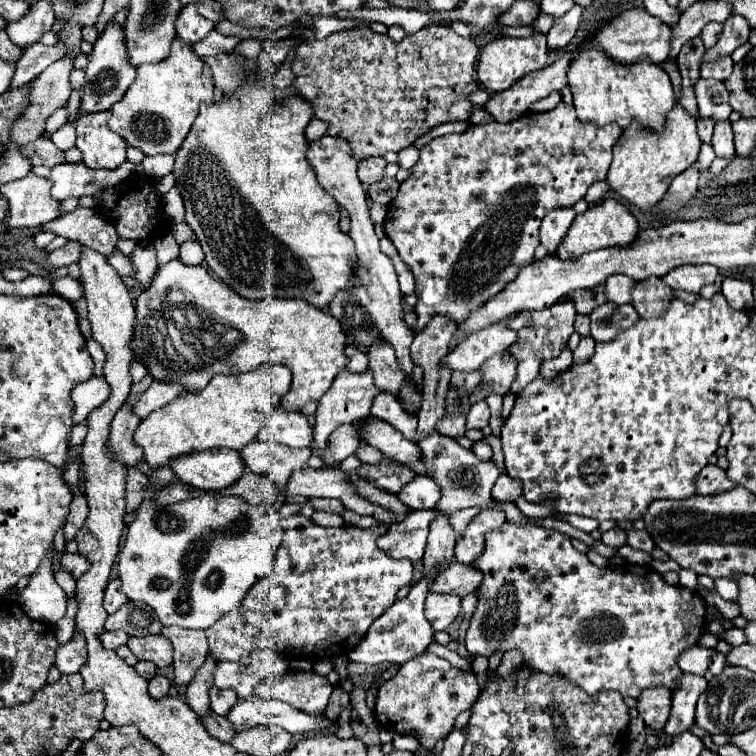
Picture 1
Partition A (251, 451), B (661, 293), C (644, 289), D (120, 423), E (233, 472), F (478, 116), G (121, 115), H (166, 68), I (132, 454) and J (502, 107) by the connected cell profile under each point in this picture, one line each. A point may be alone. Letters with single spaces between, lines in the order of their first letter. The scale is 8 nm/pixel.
A
B C
D I
E
F
G H
J

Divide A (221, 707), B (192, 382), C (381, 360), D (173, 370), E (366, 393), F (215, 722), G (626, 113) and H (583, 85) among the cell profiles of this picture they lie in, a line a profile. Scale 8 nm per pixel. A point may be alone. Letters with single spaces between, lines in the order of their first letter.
A
B D
C
E
F
G H

